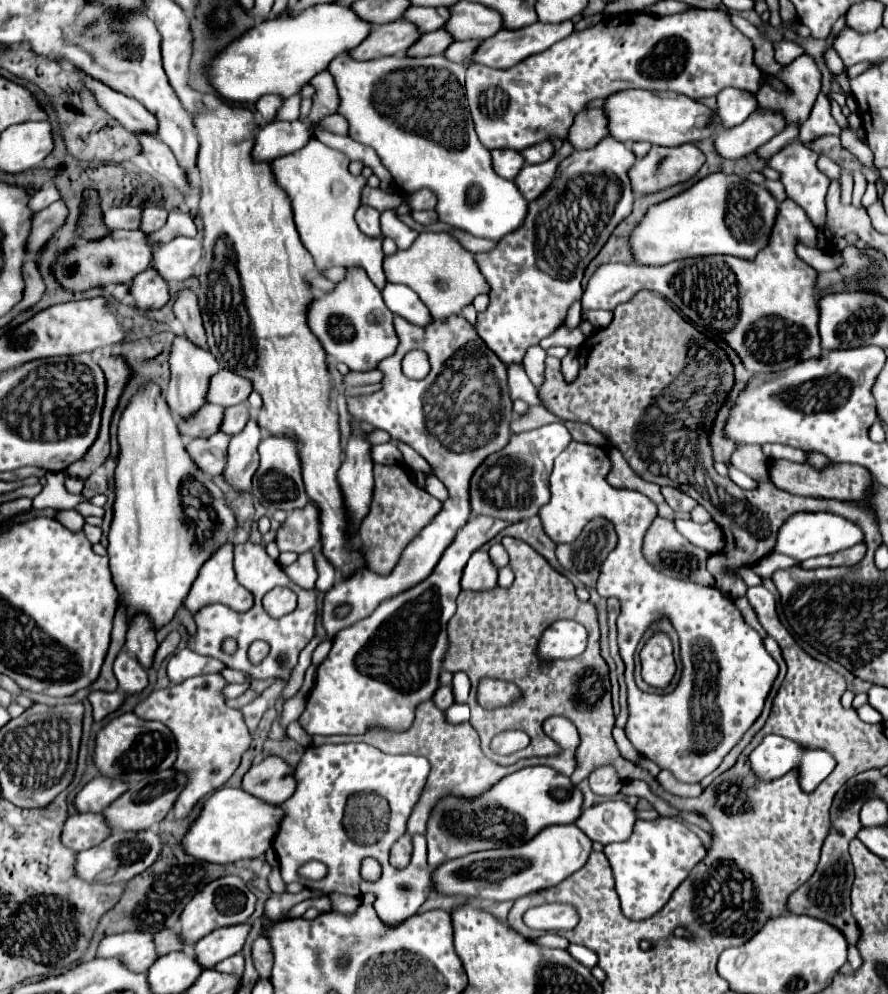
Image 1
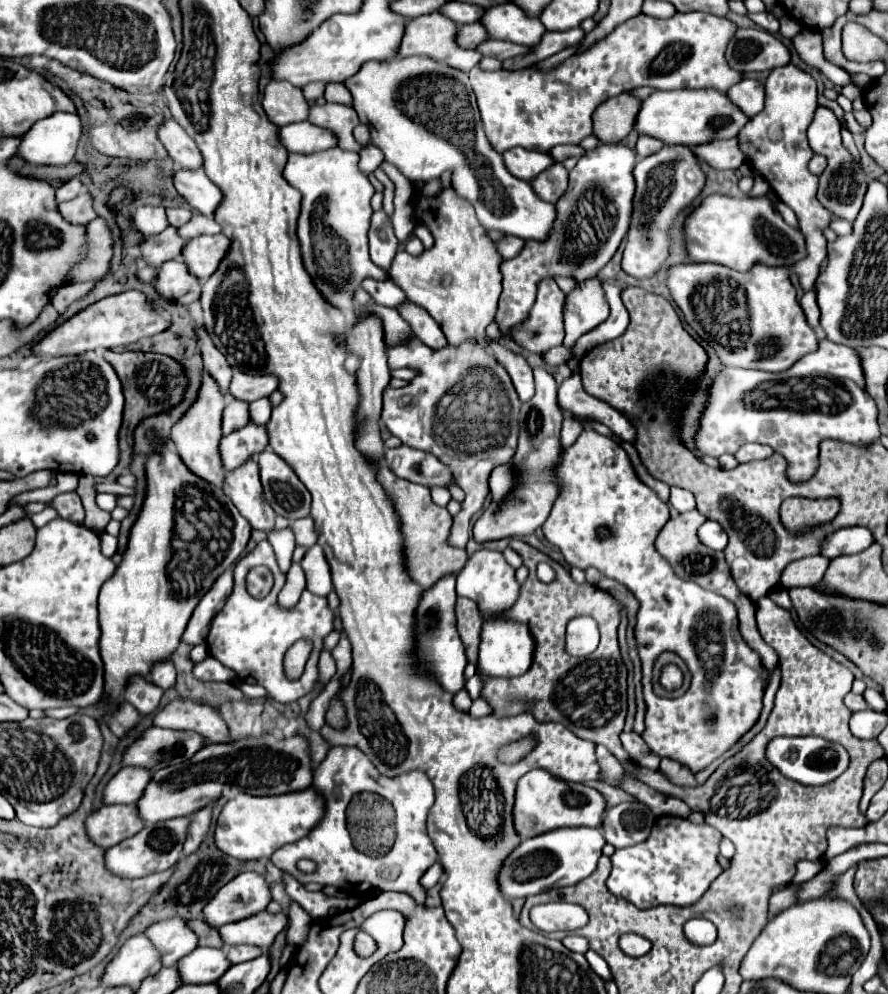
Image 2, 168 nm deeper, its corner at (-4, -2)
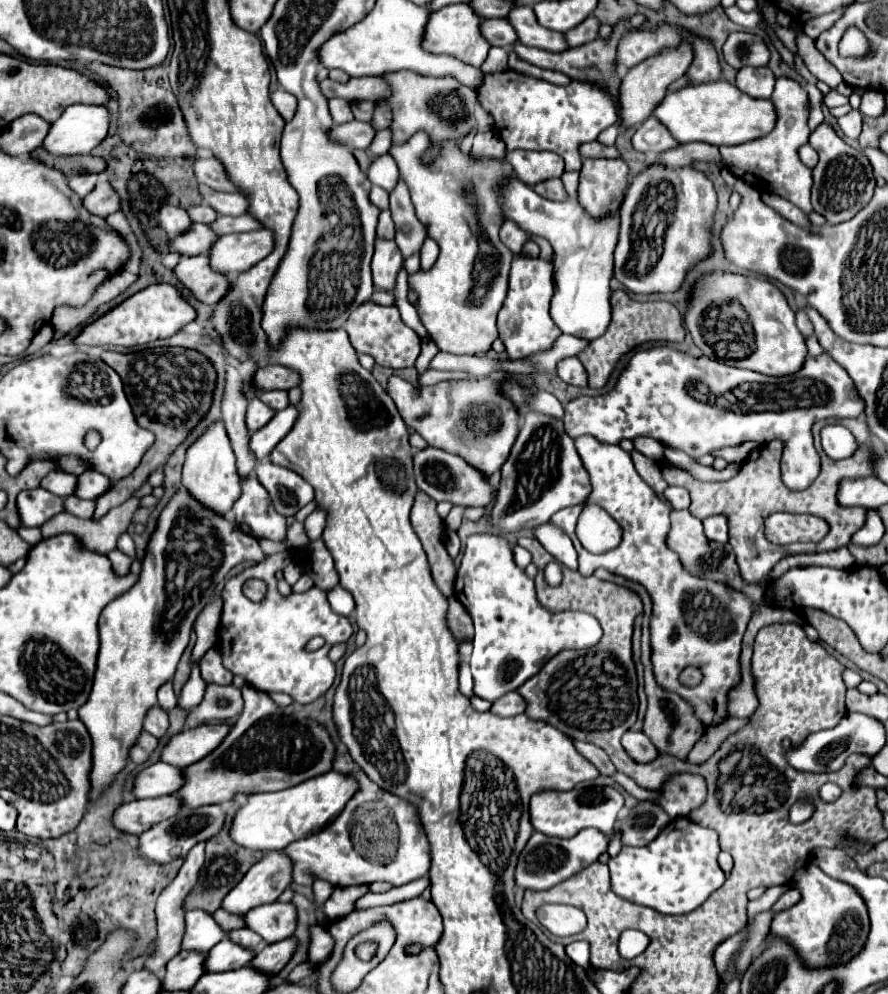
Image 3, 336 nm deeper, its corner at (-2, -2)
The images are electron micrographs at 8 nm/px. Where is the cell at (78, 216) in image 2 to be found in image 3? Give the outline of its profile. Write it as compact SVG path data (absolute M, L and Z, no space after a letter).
M100 179L96 183L96 187L82 199L82 205L86 211L90 211L92 215L98 217L108 217L110 213L118 211L120 207L120 199L116 195L116 191L110 187L110 183L106 179Z

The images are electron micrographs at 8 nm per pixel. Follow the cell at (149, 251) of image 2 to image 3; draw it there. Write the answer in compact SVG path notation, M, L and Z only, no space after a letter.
M198 223L188 227L184 235L170 239L170 249L180 253L182 257L192 257L206 253L214 241L216 241L216 233L208 225Z

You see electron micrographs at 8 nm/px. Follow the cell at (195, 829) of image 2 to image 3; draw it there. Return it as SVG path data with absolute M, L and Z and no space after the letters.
M196 843L186 859L184 859L184 865L180 867L176 879L160 893L160 899L158 899L158 905L156 905L156 915L158 915L158 937L156 937L156 949L154 953L150 953L144 961L144 969L146 971L154 971L154 975L162 975L164 973L164 967L166 963L178 955L180 951L180 939L182 939L182 933L184 933L184 909L182 909L182 903L188 895L188 891L192 889L192 883L196 883L196 875L200 871L204 863L204 843Z

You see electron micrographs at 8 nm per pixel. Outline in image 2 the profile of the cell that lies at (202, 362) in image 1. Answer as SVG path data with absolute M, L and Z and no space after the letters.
M204 373L196 403L180 419L180 423L176 423L172 429L172 443L176 445L176 451L178 451L180 459L186 463L186 467L190 467L190 471L194 471L194 475L198 475L200 479L206 479L208 483L214 483L218 487L222 487L222 483L226 479L226 471L222 467L222 457L218 455L218 443L222 439L220 425L222 425L222 409L224 407L226 407L224 395L220 393L214 379L208 373Z

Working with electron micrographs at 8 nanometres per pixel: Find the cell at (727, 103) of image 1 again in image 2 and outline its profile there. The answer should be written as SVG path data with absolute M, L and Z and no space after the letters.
M742 79L736 83L730 91L728 97L732 99L734 105L738 105L748 117L754 117L756 113L762 111L764 107L764 83L756 79Z

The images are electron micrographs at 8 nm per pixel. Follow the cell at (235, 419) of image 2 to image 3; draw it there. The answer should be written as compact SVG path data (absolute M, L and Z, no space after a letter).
M258 397L248 401L248 409L246 409L246 427L248 431L258 431L260 427L264 427L264 423L268 423L272 419L276 411L272 411L270 407L266 407L264 403L260 403Z

